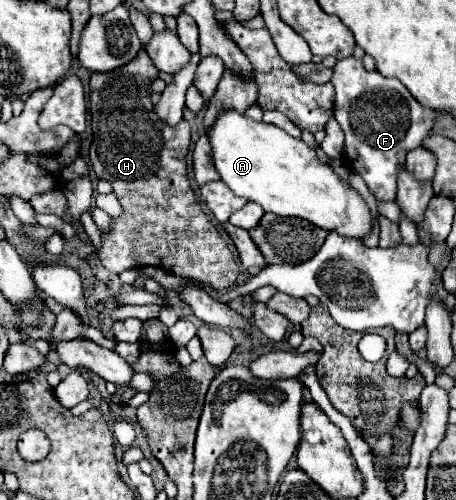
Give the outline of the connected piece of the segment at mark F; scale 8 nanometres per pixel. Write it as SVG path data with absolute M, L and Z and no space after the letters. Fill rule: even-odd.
M354 56L338 60L330 82L336 88L334 118L346 134L346 166L364 178L378 200L394 200L398 168L404 164L408 150L422 146L422 140L432 132L440 112L418 104L400 80L384 78L380 72L368 72L362 60Z

